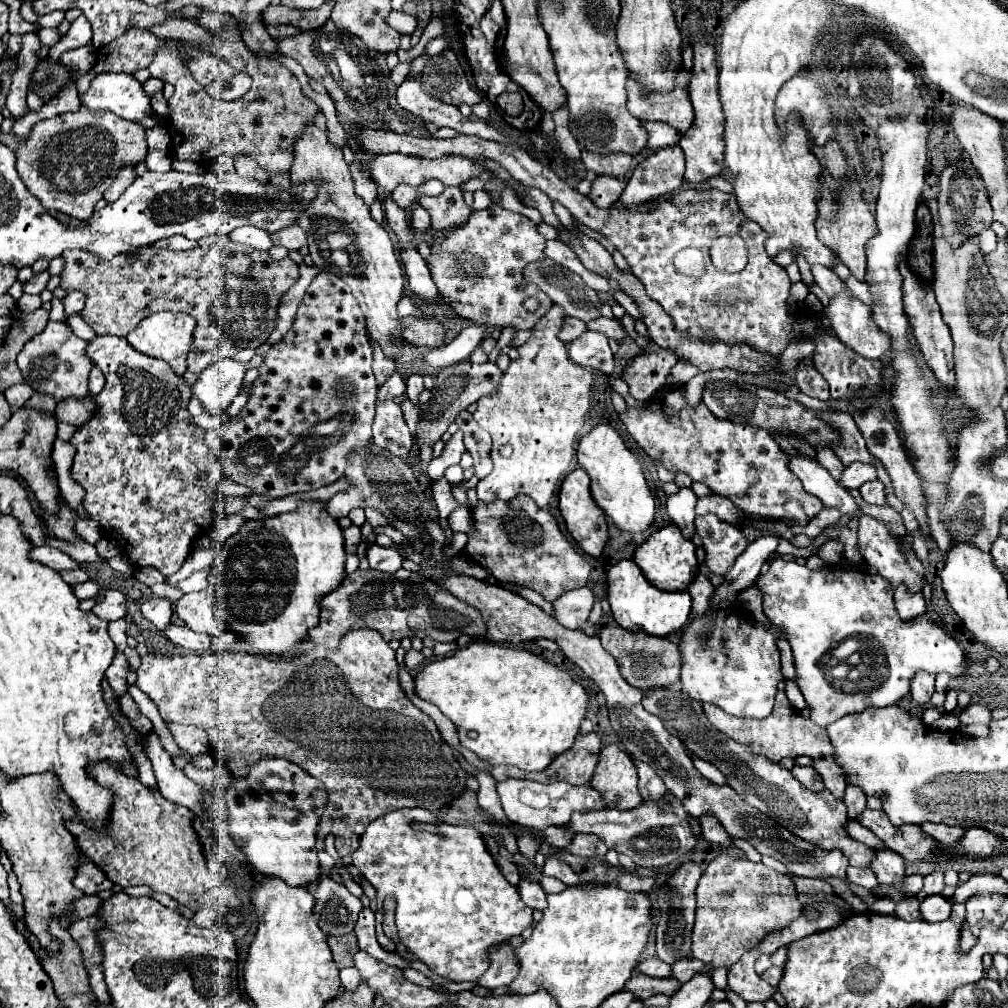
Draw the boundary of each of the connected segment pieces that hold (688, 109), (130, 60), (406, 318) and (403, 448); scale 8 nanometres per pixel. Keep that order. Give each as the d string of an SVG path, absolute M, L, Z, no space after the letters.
M681 70L677 74L677 86L673 92L669 94L651 92L647 96L643 94L637 82L627 80L627 94L629 94L627 108L641 122L659 120L659 122L673 126L679 134L685 134L689 126L693 124L693 106L685 90L689 80L691 80L691 74Z
M131 28L105 48L97 50L97 64L93 70L79 78L77 88L85 92L95 74L101 72L127 72L133 74L139 68L147 68L153 62L155 48L165 44L165 38L153 36L149 30Z
M403 296L397 306L399 318L405 322L405 342L417 348L437 348L443 344L443 326L433 316L427 304L417 304L413 298Z
M393 400L377 402L377 414L373 420L373 442L393 456L405 458L413 446L413 436L403 420L401 408Z

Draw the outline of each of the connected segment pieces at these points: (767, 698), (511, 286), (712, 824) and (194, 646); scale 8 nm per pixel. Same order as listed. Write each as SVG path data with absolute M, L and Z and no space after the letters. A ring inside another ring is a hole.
M719 610L711 616L699 616L685 630L679 652L683 656L681 666L681 690L697 702L711 702L729 714L741 718L765 718L773 710L777 684L781 682L781 660L775 644L783 632L769 624L751 622L745 616L733 616L731 610ZM713 624L713 632L705 646L699 642L699 630Z
M497 204L489 210L473 210L465 226L453 228L443 242L433 240L431 248L431 276L439 288L439 294L445 296L451 308L475 324L497 326L497 328L517 328L529 330L545 314L553 302L551 298L537 288L535 284L523 286L523 268L529 262L543 260L545 238L537 232L537 226L517 214L499 208ZM535 298L539 308L527 312L523 302Z
M707 814L707 816L703 816L703 818L699 818L701 820L701 830L703 830L703 838L707 838L709 842L713 842L713 844L719 844L719 846L723 846L723 848L729 848L729 846L733 846L733 842L731 842L731 836L725 832L725 828L717 822L717 818L713 816L713 814Z
M169 624L165 634L169 636L171 642L175 642L177 646L191 650L191 652L207 652L207 650L211 650L211 644L213 644L213 638L209 634L197 634L193 630L189 630L187 626Z

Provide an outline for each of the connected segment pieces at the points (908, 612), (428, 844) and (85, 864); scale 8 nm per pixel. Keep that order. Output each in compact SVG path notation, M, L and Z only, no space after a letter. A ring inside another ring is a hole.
M899 586L895 590L895 606L897 606L901 620L911 620L911 618L917 618L927 612L923 592L921 594L905 594L905 586Z
M415 808L415 810L409 814L409 818L407 818L407 812L405 812L405 810L393 810L393 812L389 812L389 814L381 816L381 818L377 818L377 820L373 820L373 822L367 826L365 834L361 836L361 846L359 846L359 850L355 850L355 852L351 854L351 858L353 858L353 866L359 870L359 874L361 874L363 878L367 878L367 880L371 882L371 886L377 890L377 904L379 904L379 908L377 908L377 912L375 912L375 914L377 914L377 940L379 940L379 944L383 946L383 950L387 950L387 952L397 952L397 944L401 944L401 946L403 946L407 952L411 952L419 962L427 964L433 974L437 974L437 976L441 976L441 978L445 978L445 980L449 980L449 982L475 982L477 978L481 978L481 974L489 968L489 950L491 950L493 946L501 944L501 942L507 942L511 936L519 936L519 934L521 934L527 926L531 926L531 922L533 922L533 910L521 900L517 886L511 886L511 884L505 880L505 876L503 876L501 870L497 868L493 856L491 856L489 850L485 848L481 834L479 834L473 826L447 826L447 824L437 824L437 818L435 818L433 814L429 816L429 812L423 812L423 810L419 810L419 808ZM425 820L427 820L429 824L437 826L437 832L427 832L427 830L415 830L415 828L411 828L413 822L425 822ZM387 894L393 894L393 896L397 898L397 910L395 910L395 924L397 924L397 930L399 930L399 940L397 940L397 942L389 940L389 938L383 934L383 930L381 930L381 922L383 922L383 900L385 900Z
M81 854L81 858L79 858L77 876L75 876L73 884L79 890L83 890L85 894L97 894L103 890L111 890L111 886L113 886L113 882L85 854Z

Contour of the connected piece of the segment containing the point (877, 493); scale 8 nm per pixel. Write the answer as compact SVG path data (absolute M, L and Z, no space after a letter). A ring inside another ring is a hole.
M871 480L871 482L863 484L863 486L859 488L859 492L861 492L861 498L863 498L865 502L869 502L869 504L879 504L879 506L885 504L883 484L877 482L877 480Z

